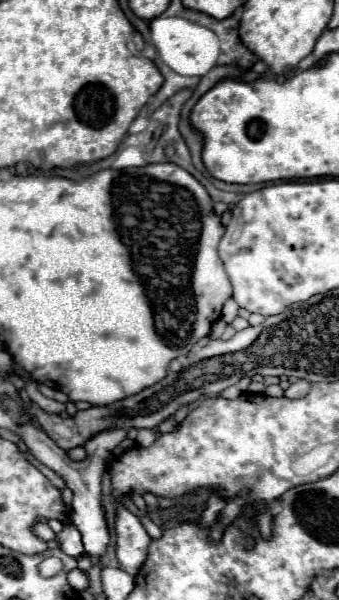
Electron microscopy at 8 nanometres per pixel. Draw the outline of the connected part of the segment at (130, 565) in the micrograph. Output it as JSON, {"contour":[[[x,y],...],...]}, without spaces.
{"contour":[[[121,503],[117,509],[117,521],[115,521],[115,549],[117,549],[117,559],[123,571],[129,575],[137,575],[139,567],[143,565],[147,557],[147,549],[151,542],[139,517],[135,517],[131,511],[127,511]]]}

